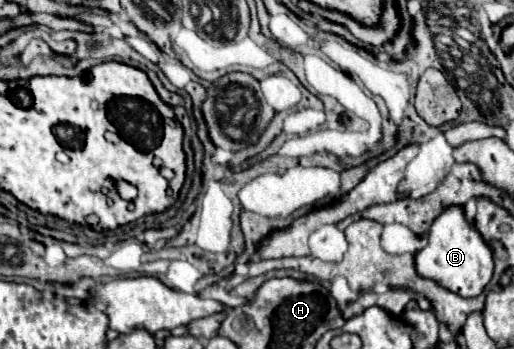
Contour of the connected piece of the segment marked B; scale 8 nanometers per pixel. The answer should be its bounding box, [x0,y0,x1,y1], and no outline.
[416,207,494,299]

